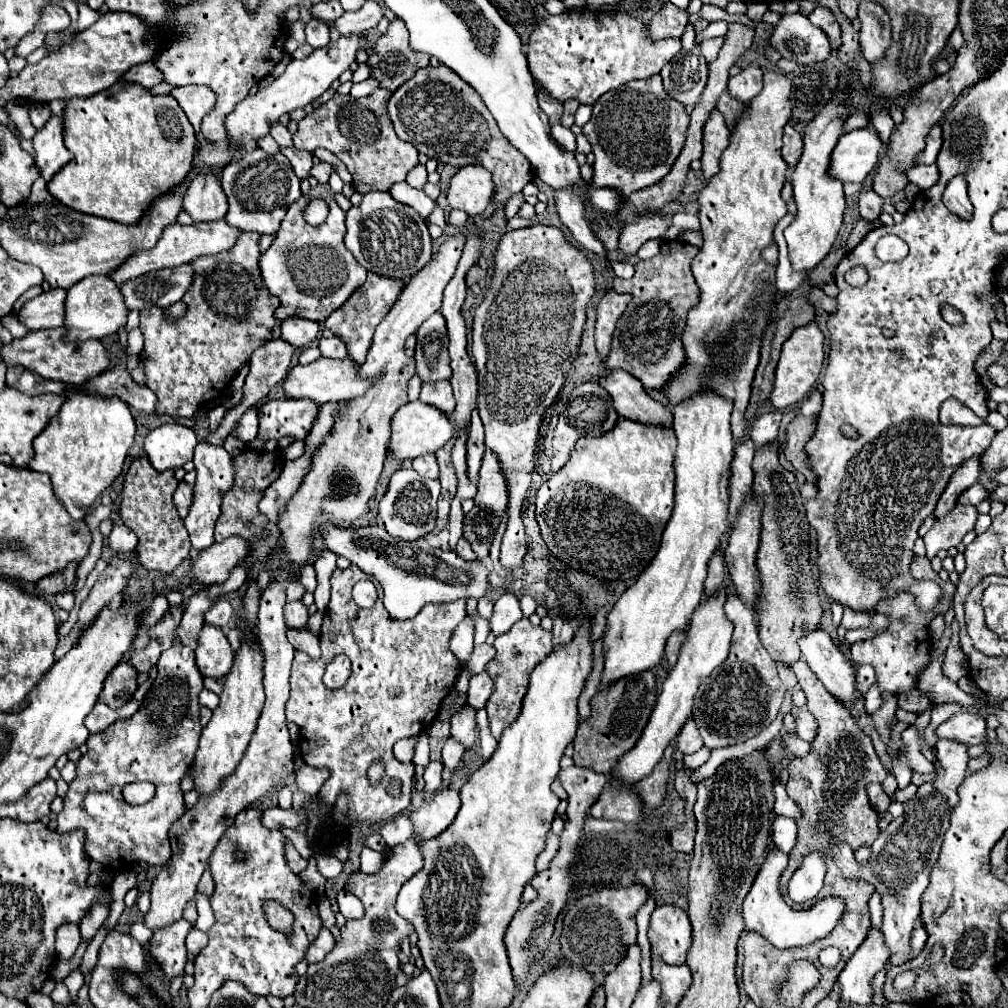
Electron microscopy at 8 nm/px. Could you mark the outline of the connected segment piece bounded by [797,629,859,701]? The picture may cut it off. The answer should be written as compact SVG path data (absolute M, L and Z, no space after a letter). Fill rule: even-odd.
M823 629L801 635L797 639L797 645L807 665L813 669L813 673L821 679L821 683L833 697L837 697L839 701L859 697L855 667L851 659L847 659L845 653L835 647L831 637Z

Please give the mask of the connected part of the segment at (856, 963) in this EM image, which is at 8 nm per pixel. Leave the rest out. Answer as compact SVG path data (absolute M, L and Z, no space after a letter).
M871 927L865 941L859 945L855 955L847 961L839 975L841 1001L855 1003L861 1007L871 1005L871 979L877 971L889 967L889 947L885 945L883 931Z

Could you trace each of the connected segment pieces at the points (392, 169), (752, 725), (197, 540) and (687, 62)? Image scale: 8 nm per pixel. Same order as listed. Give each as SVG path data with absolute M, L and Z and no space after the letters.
M375 89L371 95L361 99L335 93L327 103L299 121L299 131L293 137L295 147L305 151L317 147L329 149L341 163L345 163L357 193L389 191L395 183L405 181L407 173L417 165L417 149L411 143L401 141L393 131L387 113L387 101L391 95L393 93L385 89Z
M733 593L727 595L723 611L735 625L729 657L713 671L713 675L709 675L709 679L701 683L693 709L693 719L697 721L705 747L709 749L743 743L761 733L777 717L785 695L785 685L777 675L777 663L759 641L755 613Z
M197 443L195 447L195 471L197 471L197 481L195 481L195 499L189 509L189 515L185 519L185 527L191 537L191 545L195 551L205 551L213 545L213 529L215 521L219 517L219 505L221 505L221 495L233 485L233 465L231 465L231 455L221 447L213 443Z
M695 41L691 51L681 49L663 69L665 91L683 105L695 105L707 83L707 61Z

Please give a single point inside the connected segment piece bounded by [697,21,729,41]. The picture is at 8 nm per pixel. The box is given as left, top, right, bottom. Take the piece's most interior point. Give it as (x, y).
(717, 28)

